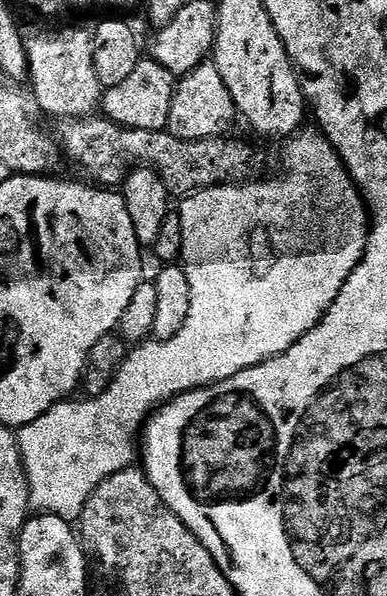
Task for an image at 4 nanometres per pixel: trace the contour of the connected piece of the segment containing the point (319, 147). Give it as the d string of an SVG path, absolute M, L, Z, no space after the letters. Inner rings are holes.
M299 132L291 136L282 153L282 165L287 169L283 177L275 181L269 179L255 180L245 184L219 184L213 188L200 189L191 196L187 196L181 202L182 205L182 257L184 268L188 275L188 283L192 287L192 307L188 307L188 319L184 319L184 327L172 335L172 339L159 341L147 340L139 344L126 357L126 362L118 369L114 382L99 395L95 401L74 401L67 399L54 405L44 415L40 415L32 423L21 426L17 430L18 450L22 453L22 465L26 468L26 481L30 484L30 503L39 514L50 513L53 517L62 517L66 521L73 522L81 518L82 508L86 506L86 500L96 491L101 481L106 481L113 473L119 473L131 464L134 457L134 440L139 440L140 430L144 422L171 397L186 393L190 389L196 389L199 385L209 385L215 381L223 381L225 377L231 377L253 365L259 365L268 357L274 357L283 353L289 345L294 345L318 320L325 315L327 307L336 299L340 287L348 279L348 275L358 265L362 253L366 249L368 236L368 209L360 196L351 176L346 172L339 156L334 151L333 145L326 140L321 132Z

